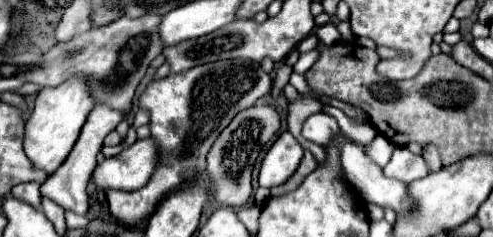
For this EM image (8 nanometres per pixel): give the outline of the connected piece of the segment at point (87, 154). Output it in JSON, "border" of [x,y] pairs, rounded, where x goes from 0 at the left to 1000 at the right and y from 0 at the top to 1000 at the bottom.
{"border":[[[199,435],[199,443],[183,468],[178,519],[170,527],[170,544],[166,544],[166,561],[162,561],[162,578],[158,578],[146,646],[138,654],[134,688],[130,688],[114,730],[105,730],[93,772],[81,781],[81,814],[85,814],[89,831],[114,848],[126,882],[138,882],[138,890],[150,890],[150,899],[170,907],[170,899],[178,890],[178,806],[174,806],[174,789],[178,789],[178,764],[183,764],[187,722],[191,722],[191,705],[195,705],[195,662],[199,662],[199,637],[203,637],[203,620],[207,620],[207,595],[211,595],[211,578],[219,570],[219,553],[235,544],[235,527],[239,527],[252,494],[256,494],[256,477],[247,477],[247,468],[239,468],[239,460],[227,460],[227,451],[219,451],[215,435]]]}

